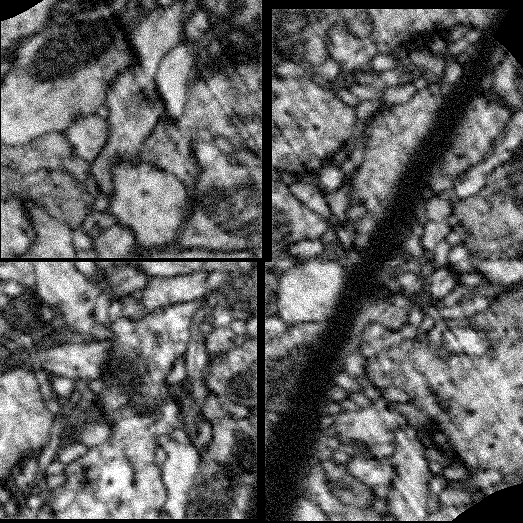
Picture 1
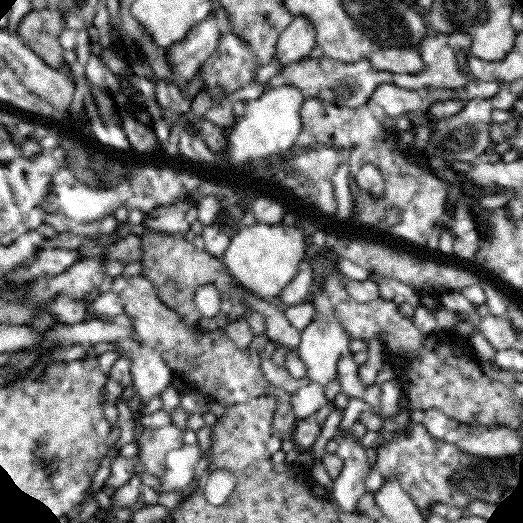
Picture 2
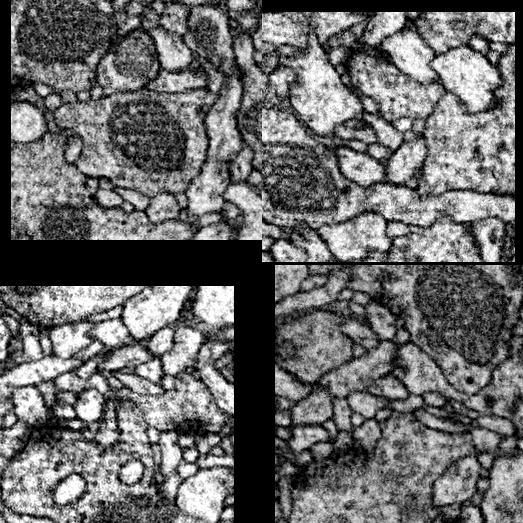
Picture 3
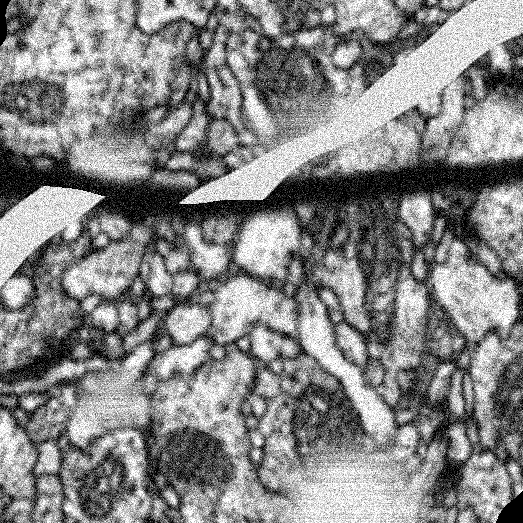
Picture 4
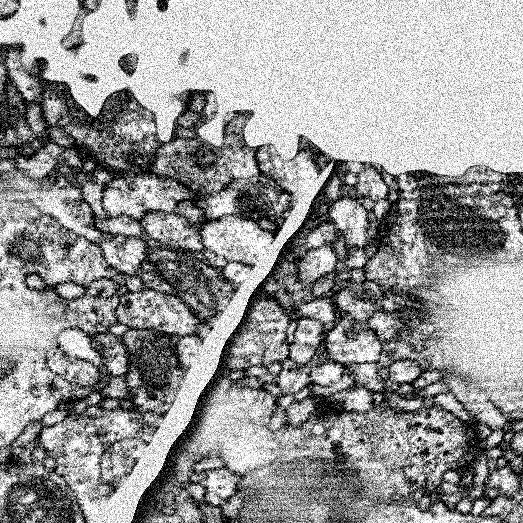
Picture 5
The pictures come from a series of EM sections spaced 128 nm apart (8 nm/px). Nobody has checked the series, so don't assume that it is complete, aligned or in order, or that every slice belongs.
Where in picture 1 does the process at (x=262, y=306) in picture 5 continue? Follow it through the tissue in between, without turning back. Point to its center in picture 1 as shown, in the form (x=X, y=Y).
(x=284, y=378)

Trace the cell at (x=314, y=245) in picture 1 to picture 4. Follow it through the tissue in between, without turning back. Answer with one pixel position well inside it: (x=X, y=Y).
(x=352, y=343)

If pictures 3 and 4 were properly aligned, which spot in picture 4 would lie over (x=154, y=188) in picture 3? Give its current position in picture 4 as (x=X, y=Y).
(x=274, y=402)

